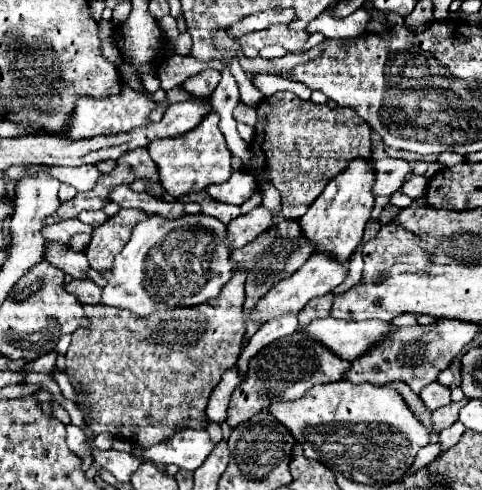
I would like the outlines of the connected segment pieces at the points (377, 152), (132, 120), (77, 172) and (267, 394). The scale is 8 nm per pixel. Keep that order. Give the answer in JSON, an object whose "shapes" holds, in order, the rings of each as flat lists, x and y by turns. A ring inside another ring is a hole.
{"shapes":[[[377,142,373,148,373,160,377,160,377,182,373,184,373,192,375,196,391,196,403,186,411,166,407,160,389,158,383,142]],[[121,84,119,96,109,96,103,100,95,100,95,98,87,98,87,96,79,98,77,108,73,112,71,128,65,136,73,138,73,140,81,140,81,138,93,138,93,136,101,136,101,134,127,132,135,126,147,124,151,110,153,110,153,102,143,92,135,92,127,84]],[[79,166,79,168,51,168,51,176,63,184,71,184,75,190,89,190,97,184,101,172,97,166]],[[299,330,291,336,283,336,281,340,275,340,273,344,265,346,251,360,249,370,247,370,247,378,235,388,235,392,231,396,231,404,227,410,227,424,231,428,235,428,237,424,259,414,271,402,297,400,311,386,343,380,345,372,349,372,349,364,351,362,341,360,339,356,331,354,329,348,325,348,319,340,313,340,313,336,309,336,303,330]]]}

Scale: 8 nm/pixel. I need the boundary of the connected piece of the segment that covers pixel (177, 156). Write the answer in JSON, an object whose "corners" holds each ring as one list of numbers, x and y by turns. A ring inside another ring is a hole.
{"corners":[[215,112,205,116,197,128,193,128,177,138,153,140,147,146,147,150,159,168,159,180,161,180,165,192,175,200,189,192,201,192,211,184,223,184,233,174,231,152,227,148,223,132,219,130,219,116]]}

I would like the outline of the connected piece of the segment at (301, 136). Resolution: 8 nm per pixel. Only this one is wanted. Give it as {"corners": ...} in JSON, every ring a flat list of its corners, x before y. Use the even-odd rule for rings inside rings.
{"corners":[[275,92,257,104,257,120,263,122,255,128,255,138,249,144,255,162,245,170,259,172,259,178,255,178,257,190,261,190,261,182,269,182,281,192,281,216,285,220,299,220,319,192,325,190,331,176,343,172,353,156,371,156,371,128,353,108,330,108,303,101,293,92]]}

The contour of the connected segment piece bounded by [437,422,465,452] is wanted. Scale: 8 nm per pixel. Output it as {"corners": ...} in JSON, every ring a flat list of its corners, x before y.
{"corners":[[455,422,451,428,445,428,439,432,439,446,441,446,441,452,445,452,449,446,455,446,459,442,459,438,463,436,465,432,465,426,461,422]]}

